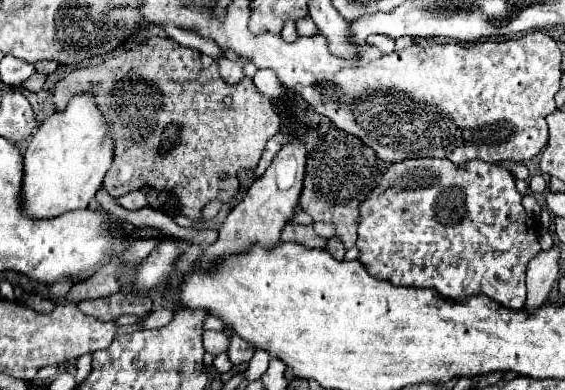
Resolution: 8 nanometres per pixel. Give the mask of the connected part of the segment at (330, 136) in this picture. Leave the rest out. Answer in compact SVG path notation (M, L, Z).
M330 129L322 135L322 143L314 149L306 163L304 189L298 205L314 219L336 221L336 237L340 237L344 247L350 249L356 243L358 205L366 199L366 193L376 187L378 173L378 157L370 147L346 131Z

